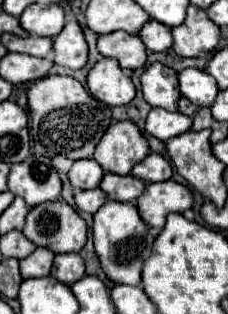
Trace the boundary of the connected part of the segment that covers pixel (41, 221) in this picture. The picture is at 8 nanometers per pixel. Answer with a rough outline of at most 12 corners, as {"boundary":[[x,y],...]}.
{"boundary":[[59,198],[31,208],[23,234],[81,252],[87,222]]}

